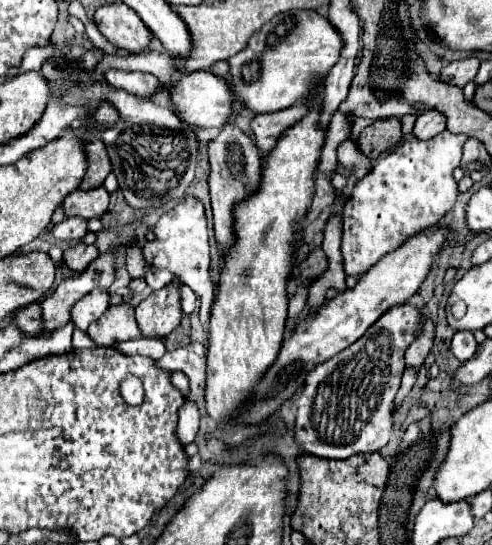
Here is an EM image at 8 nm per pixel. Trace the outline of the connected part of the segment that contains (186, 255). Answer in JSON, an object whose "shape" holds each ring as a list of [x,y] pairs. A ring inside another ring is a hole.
{"shape":[[[185,196],[173,210],[165,212],[159,222],[153,228],[155,242],[145,244],[145,260],[153,268],[167,268],[175,276],[181,276],[181,280],[197,294],[201,296],[203,308],[201,308],[201,326],[209,328],[209,316],[211,306],[215,300],[215,290],[209,274],[209,244],[207,244],[207,220],[205,210],[199,198]]]}

